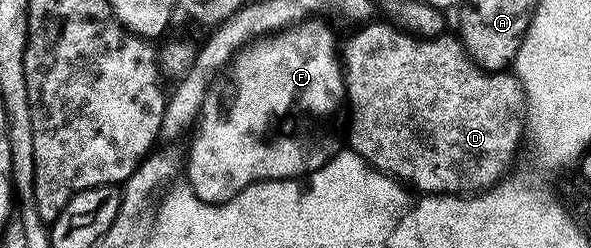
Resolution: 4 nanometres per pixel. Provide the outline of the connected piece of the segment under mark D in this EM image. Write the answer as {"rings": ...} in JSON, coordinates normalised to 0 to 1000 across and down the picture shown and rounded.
{"rings":[[[621,93],[601,153],[596,157],[577,214],[577,242],[584,266],[587,319],[587,379],[591,456],[594,440],[594,585],[592,597],[611,641],[618,641],[645,698],[680,730],[690,762],[709,786],[734,786],[739,794],[782,794],[785,786],[809,786],[826,762],[836,762],[846,730],[866,694],[871,665],[871,629],[878,597],[887,597],[892,552],[892,391],[876,310],[863,290],[824,294],[809,254],[790,218],[790,194],[770,141],[751,141],[717,157],[701,145],[667,97],[628,101]]]}

